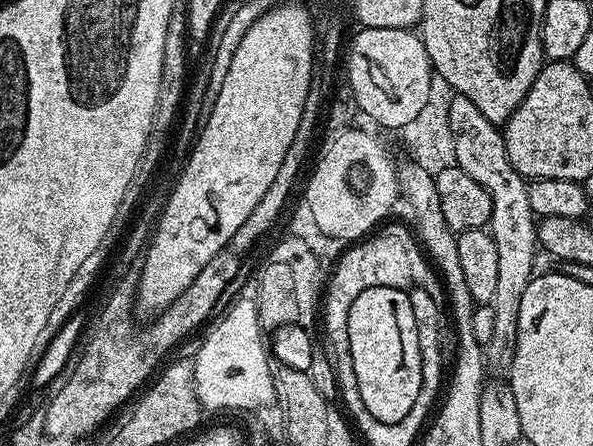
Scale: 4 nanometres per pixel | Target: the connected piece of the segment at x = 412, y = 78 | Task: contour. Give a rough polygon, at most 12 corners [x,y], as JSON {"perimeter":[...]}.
{"perimeter":[[361,27],[346,80],[357,109],[401,130],[432,67],[411,29]]}

